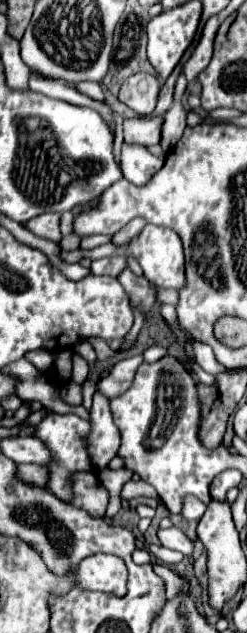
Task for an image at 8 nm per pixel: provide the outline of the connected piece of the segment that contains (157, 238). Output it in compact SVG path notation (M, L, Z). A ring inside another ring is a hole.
M146 224L144 230L124 248L114 248L114 244L102 244L98 248L92 248L92 250L74 250L72 252L72 262L80 262L82 258L90 258L90 260L96 260L96 258L104 258L104 256L124 256L124 254L130 254L134 256L142 270L144 270L144 276L158 288L174 288L174 290L180 290L186 286L186 270L184 270L184 252L182 252L182 240L178 238L178 234L174 230L168 230L168 228L162 228L162 226L154 226L154 224Z

